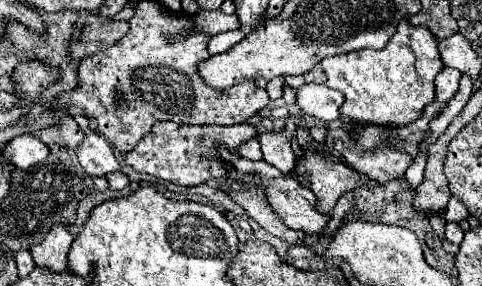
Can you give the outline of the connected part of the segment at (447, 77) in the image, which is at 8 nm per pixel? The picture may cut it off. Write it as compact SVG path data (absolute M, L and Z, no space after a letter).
M444 68L438 76L436 76L436 100L440 102L450 102L454 98L454 94L458 92L458 82L460 82L460 72L456 72L454 68Z

